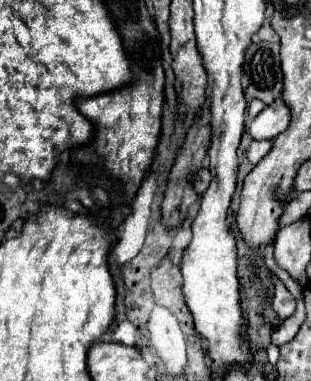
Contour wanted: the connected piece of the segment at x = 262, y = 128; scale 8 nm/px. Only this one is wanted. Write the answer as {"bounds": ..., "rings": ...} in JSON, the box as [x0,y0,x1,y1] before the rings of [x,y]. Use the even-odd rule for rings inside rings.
{"bounds":[249,99,291,141],"rings":[[[277,99],[277,101],[273,101],[273,105],[267,105],[249,123],[249,135],[255,141],[275,139],[279,133],[283,133],[289,127],[289,123],[291,123],[291,111],[283,99]]]}

